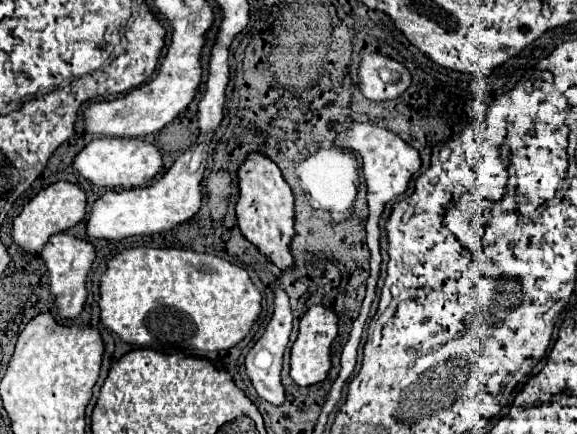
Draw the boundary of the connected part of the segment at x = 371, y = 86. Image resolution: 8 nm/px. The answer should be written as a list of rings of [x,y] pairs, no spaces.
[[[363,54],[359,80],[361,92],[371,100],[401,96],[411,86],[411,74],[407,68],[383,54]]]

